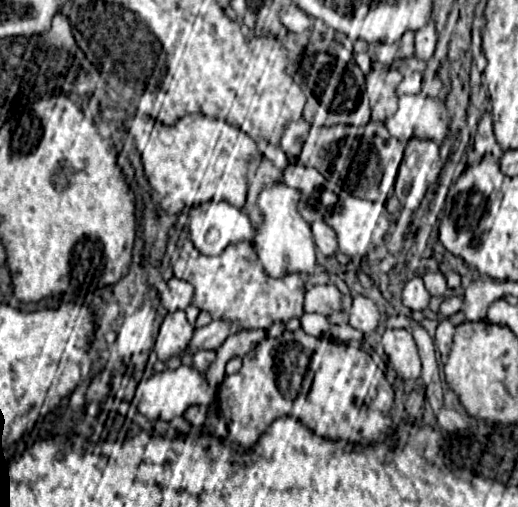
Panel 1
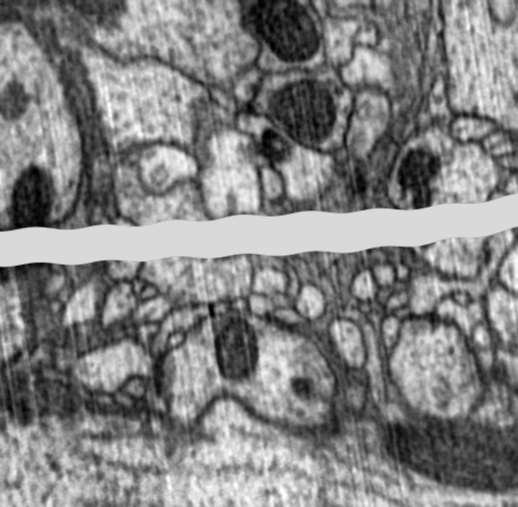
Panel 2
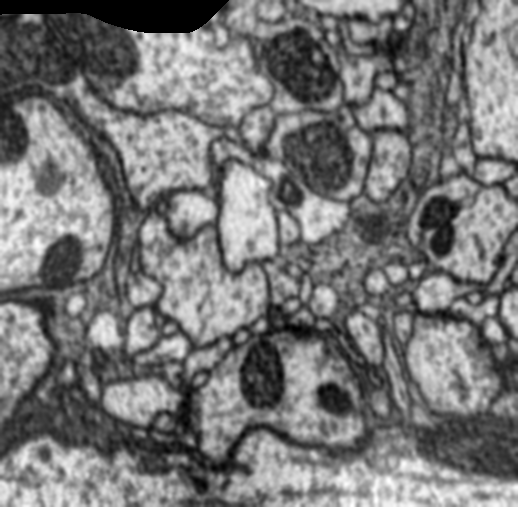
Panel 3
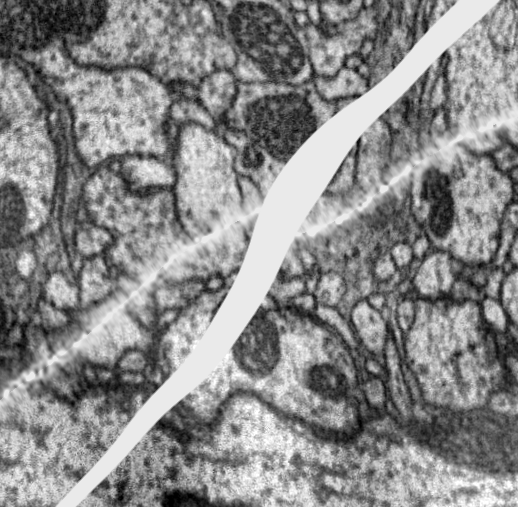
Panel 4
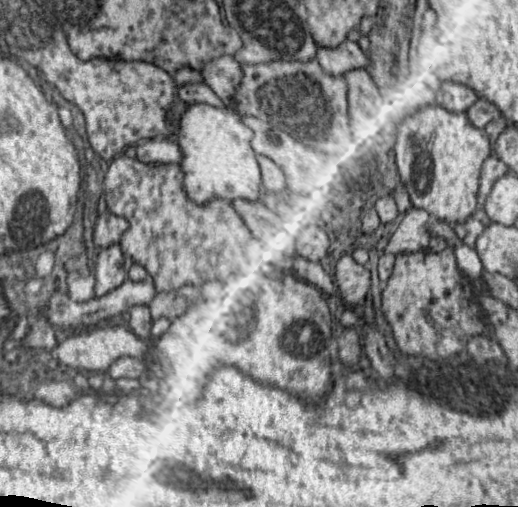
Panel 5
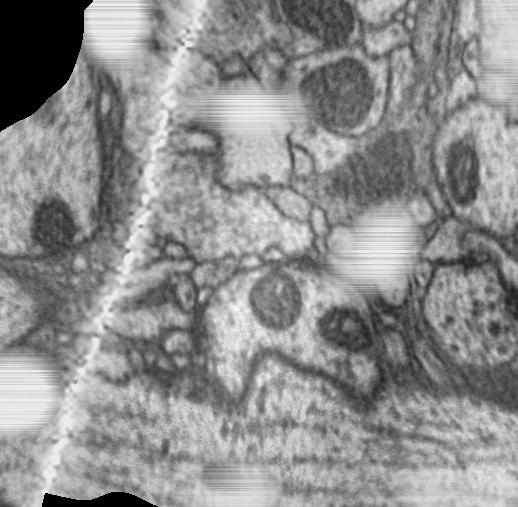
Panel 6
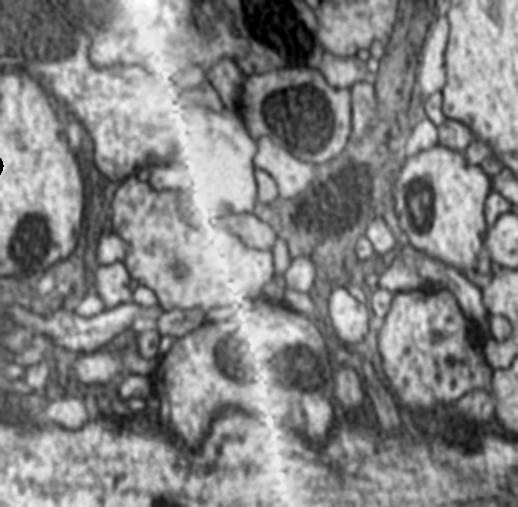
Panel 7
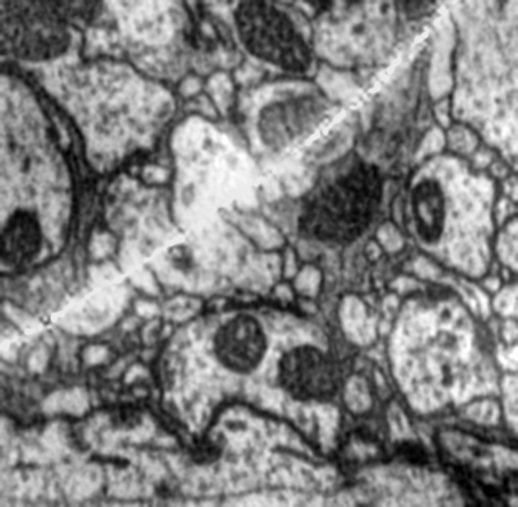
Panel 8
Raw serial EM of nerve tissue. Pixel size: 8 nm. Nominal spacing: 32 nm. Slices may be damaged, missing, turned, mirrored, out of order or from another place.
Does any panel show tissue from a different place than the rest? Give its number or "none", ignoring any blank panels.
none

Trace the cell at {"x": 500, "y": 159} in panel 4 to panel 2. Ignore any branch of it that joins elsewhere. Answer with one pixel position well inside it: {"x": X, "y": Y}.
{"x": 498, "y": 144}

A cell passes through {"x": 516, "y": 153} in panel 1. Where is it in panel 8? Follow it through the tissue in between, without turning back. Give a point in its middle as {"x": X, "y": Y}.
{"x": 463, "y": 141}

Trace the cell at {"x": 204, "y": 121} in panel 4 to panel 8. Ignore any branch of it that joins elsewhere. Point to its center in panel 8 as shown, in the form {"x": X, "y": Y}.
{"x": 201, "y": 104}

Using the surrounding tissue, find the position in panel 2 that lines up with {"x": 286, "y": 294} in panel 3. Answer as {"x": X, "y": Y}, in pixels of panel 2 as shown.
{"x": 271, "y": 287}

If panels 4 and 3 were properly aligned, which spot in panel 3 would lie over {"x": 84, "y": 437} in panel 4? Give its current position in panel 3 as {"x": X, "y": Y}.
{"x": 122, "y": 496}

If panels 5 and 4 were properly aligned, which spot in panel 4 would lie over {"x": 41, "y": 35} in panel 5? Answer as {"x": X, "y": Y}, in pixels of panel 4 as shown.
{"x": 42, "y": 38}

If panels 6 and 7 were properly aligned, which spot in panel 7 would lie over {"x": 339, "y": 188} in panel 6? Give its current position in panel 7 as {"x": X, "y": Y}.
{"x": 303, "y": 216}

